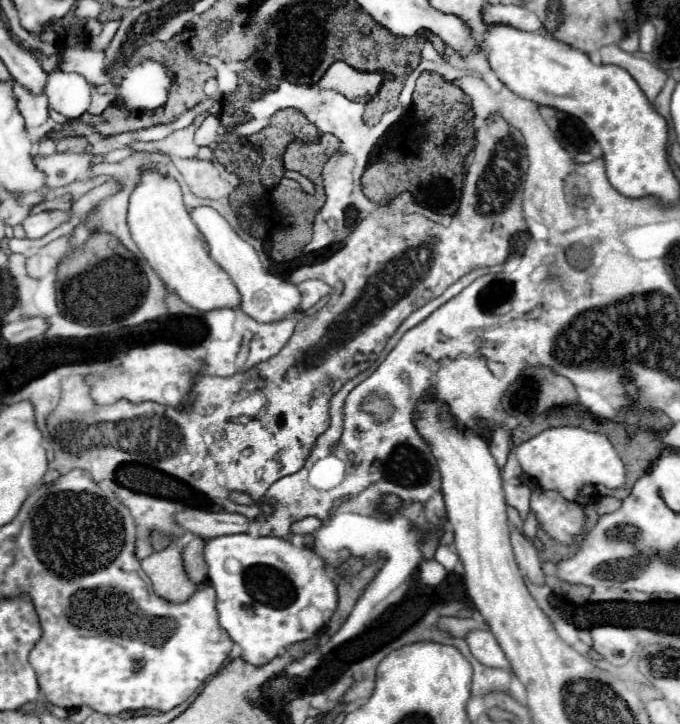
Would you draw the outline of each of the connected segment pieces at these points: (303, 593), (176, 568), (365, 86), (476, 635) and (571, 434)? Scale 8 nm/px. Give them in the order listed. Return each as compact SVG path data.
M226 534L226 536L218 536L218 538L210 538L208 542L204 542L204 560L208 564L208 578L212 582L212 586L216 588L216 608L220 614L220 626L230 634L230 638L236 642L236 648L240 648L240 658L244 658L246 662L254 664L254 666L262 666L266 662L270 662L274 656L284 652L286 644L296 644L302 640L312 638L322 626L326 626L326 622L330 620L330 616L336 610L336 602L338 602L338 594L336 594L336 578L328 576L326 566L322 568L310 568L310 558L314 556L312 550L308 548L298 548L294 544L290 544L284 538L274 538L274 536L250 536L250 534Z
M170 544L168 548L144 558L140 566L152 580L156 596L168 602L186 602L196 590L196 586L192 586L184 574L184 566L180 562L180 546L176 544Z
M334 62L318 84L322 88L336 90L350 100L368 102L388 78L388 72L360 72L346 62Z
M474 630L466 636L466 640L468 640L468 646L478 662L482 662L484 666L510 670L510 662L504 656L500 644L496 642L496 638L490 630Z
M548 428L538 436L514 446L514 454L522 470L536 478L540 488L558 492L564 500L574 502L582 486L602 484L606 488L622 488L626 482L624 462L610 444L610 440L600 432L590 432L584 428Z

